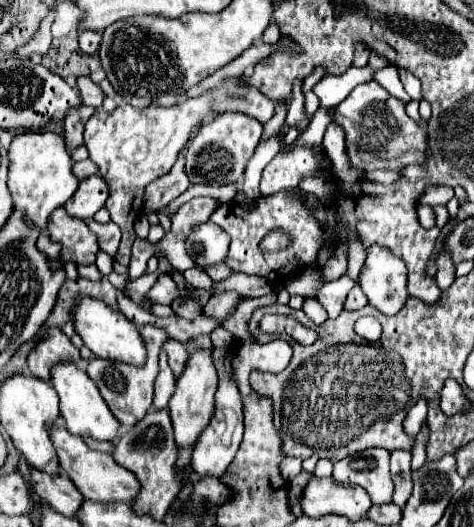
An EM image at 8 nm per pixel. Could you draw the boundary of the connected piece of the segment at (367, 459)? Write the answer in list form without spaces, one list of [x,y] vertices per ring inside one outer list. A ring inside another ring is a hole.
[[[370,448],[344,460],[334,462],[332,478],[340,484],[360,484],[374,504],[392,502],[394,486],[388,468],[390,452],[384,448]]]

